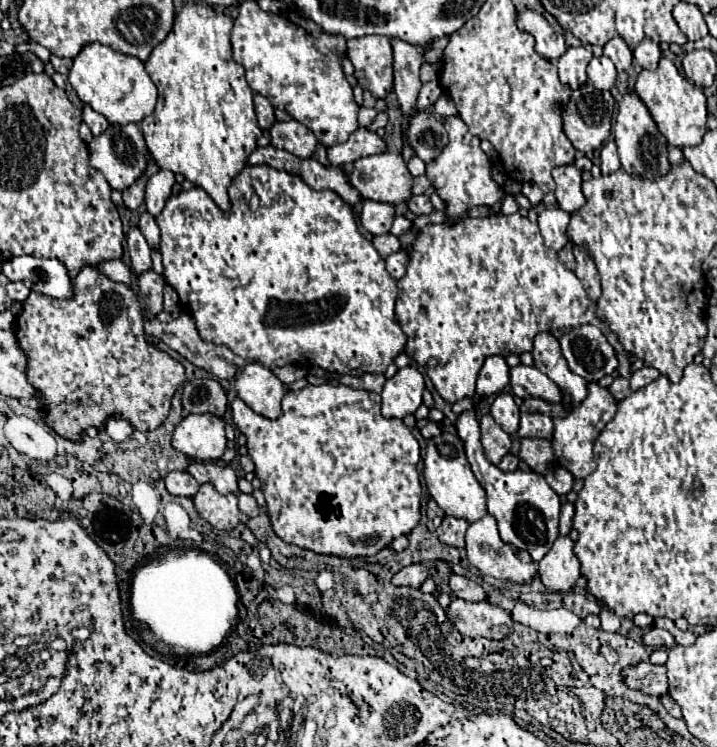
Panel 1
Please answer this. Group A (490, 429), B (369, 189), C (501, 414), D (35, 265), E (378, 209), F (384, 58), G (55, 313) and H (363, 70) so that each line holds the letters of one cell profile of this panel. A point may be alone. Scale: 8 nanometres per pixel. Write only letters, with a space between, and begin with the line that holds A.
A
B
C
D
E
F H
G

